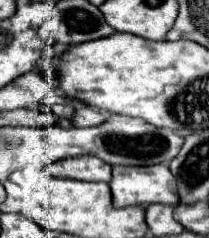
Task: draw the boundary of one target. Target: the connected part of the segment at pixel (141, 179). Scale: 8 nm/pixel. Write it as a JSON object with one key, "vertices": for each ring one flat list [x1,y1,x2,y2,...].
{"vertices":[[167,164,155,166,113,166,111,176,111,194,113,206,139,206,149,204,177,204,179,196,175,194,175,178]]}

